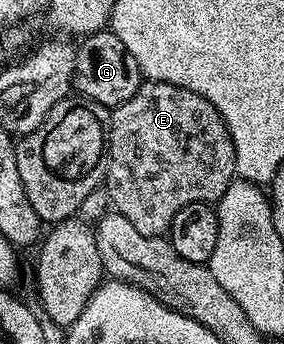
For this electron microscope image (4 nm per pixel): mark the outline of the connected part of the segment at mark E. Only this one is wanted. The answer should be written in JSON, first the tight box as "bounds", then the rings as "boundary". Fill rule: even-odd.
{"bounds":[103,80,237,238],"boundary":[[[145,80],[142,81],[141,87],[135,92],[135,96],[131,96],[131,100],[112,107],[111,113],[113,119],[109,125],[109,163],[107,164],[103,190],[109,193],[109,198],[113,201],[112,209],[118,214],[127,216],[127,220],[131,220],[131,225],[139,232],[143,232],[143,236],[159,238],[168,235],[169,228],[173,224],[173,218],[183,208],[187,208],[187,204],[199,204],[200,202],[216,204],[223,196],[223,192],[227,192],[227,188],[235,181],[237,173],[235,168],[235,144],[231,140],[231,132],[227,128],[223,116],[219,116],[216,108],[203,96],[175,84]]]}

